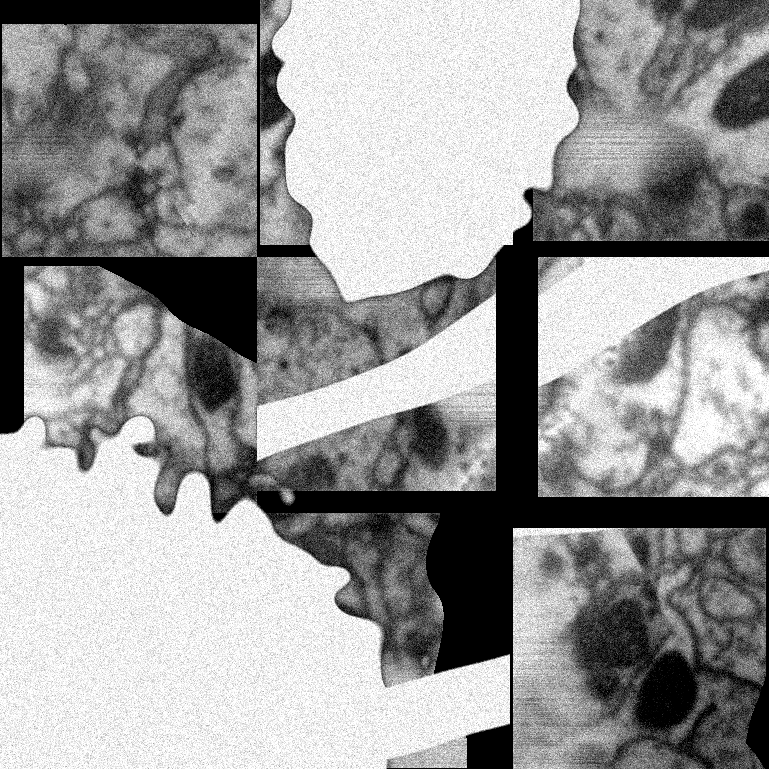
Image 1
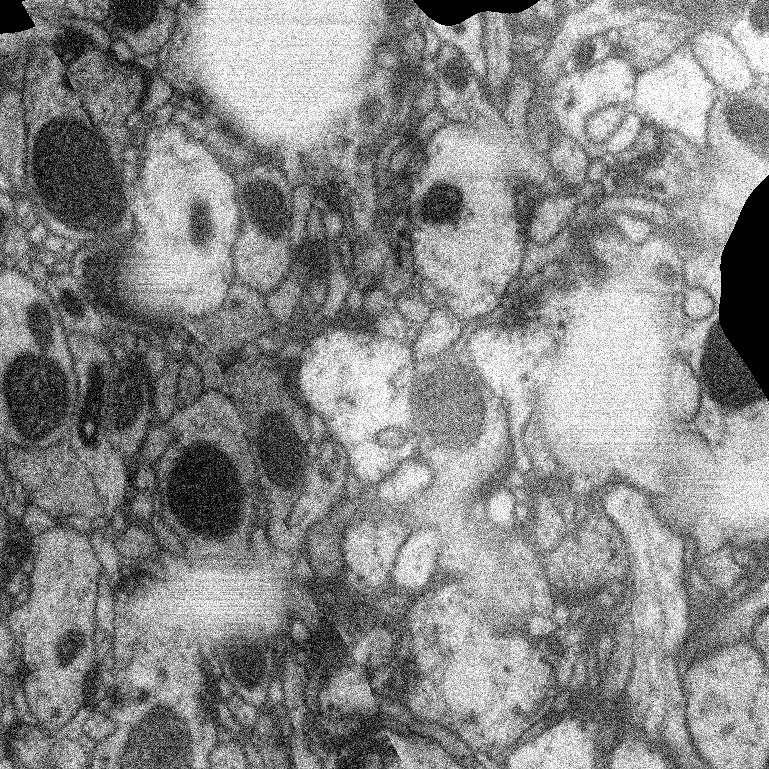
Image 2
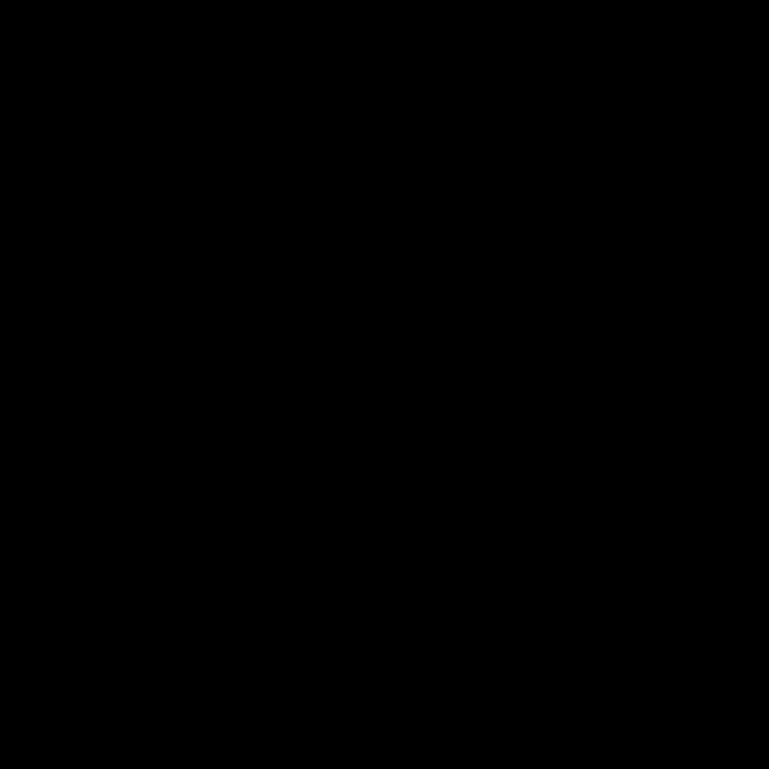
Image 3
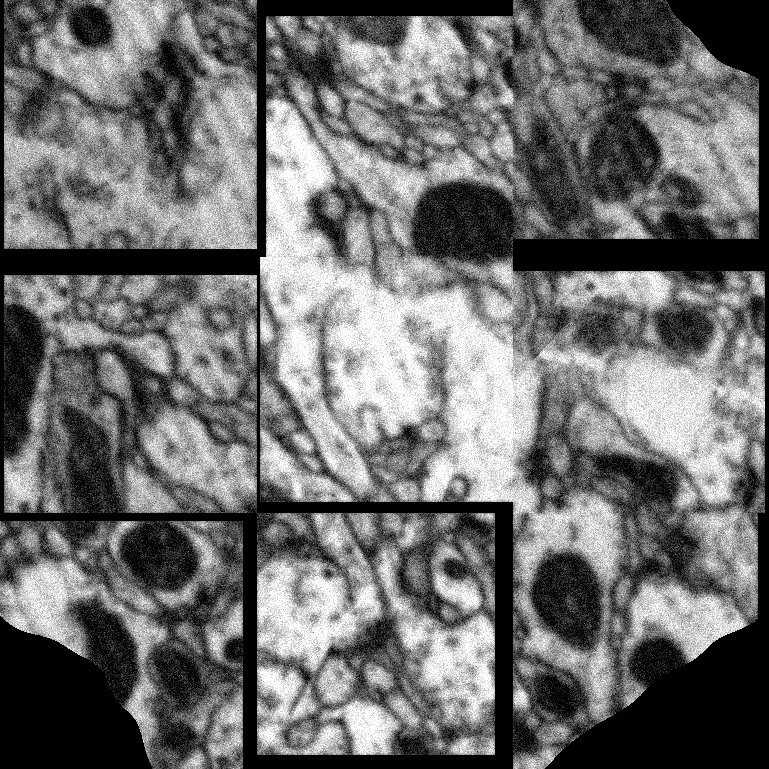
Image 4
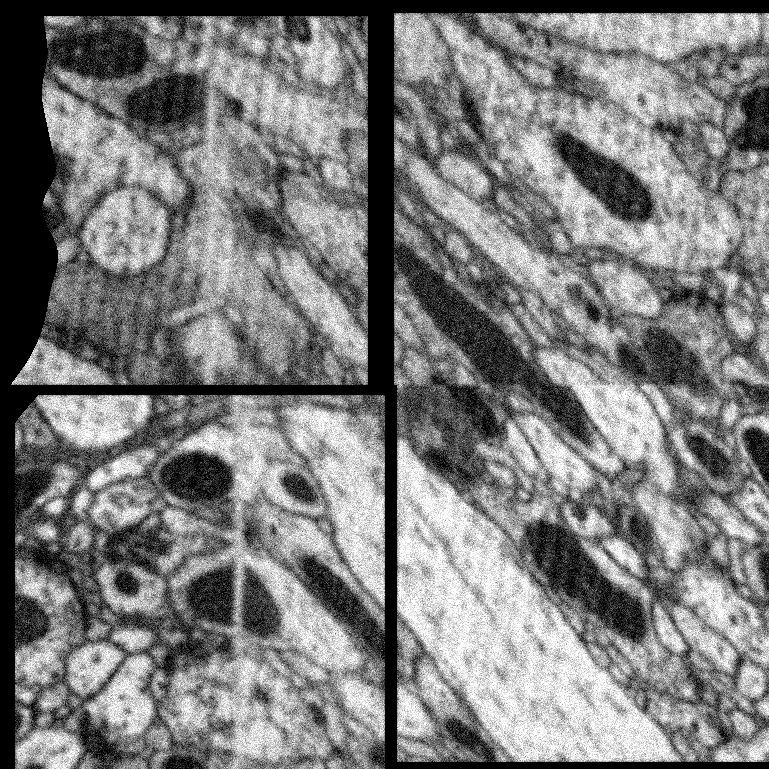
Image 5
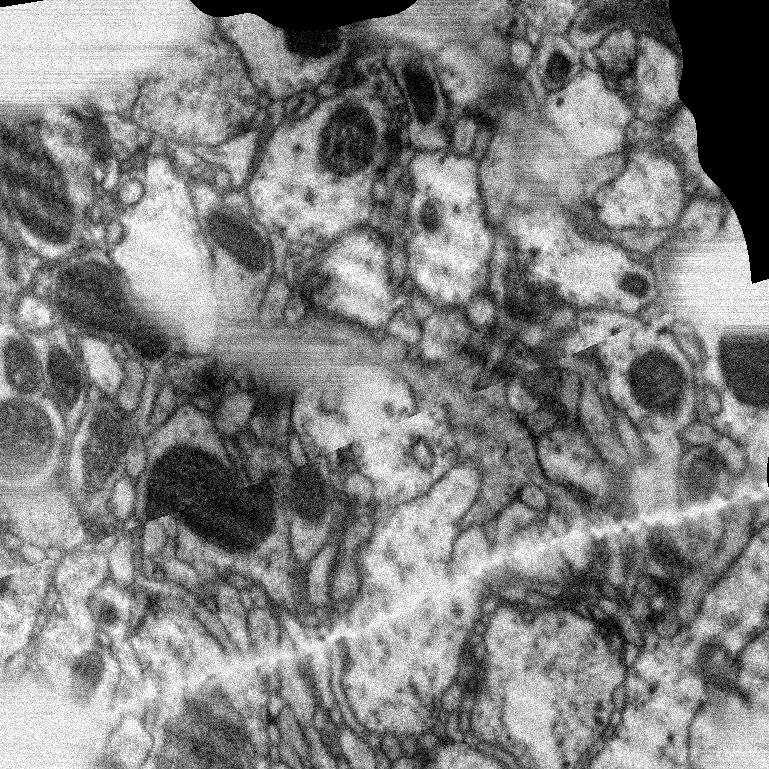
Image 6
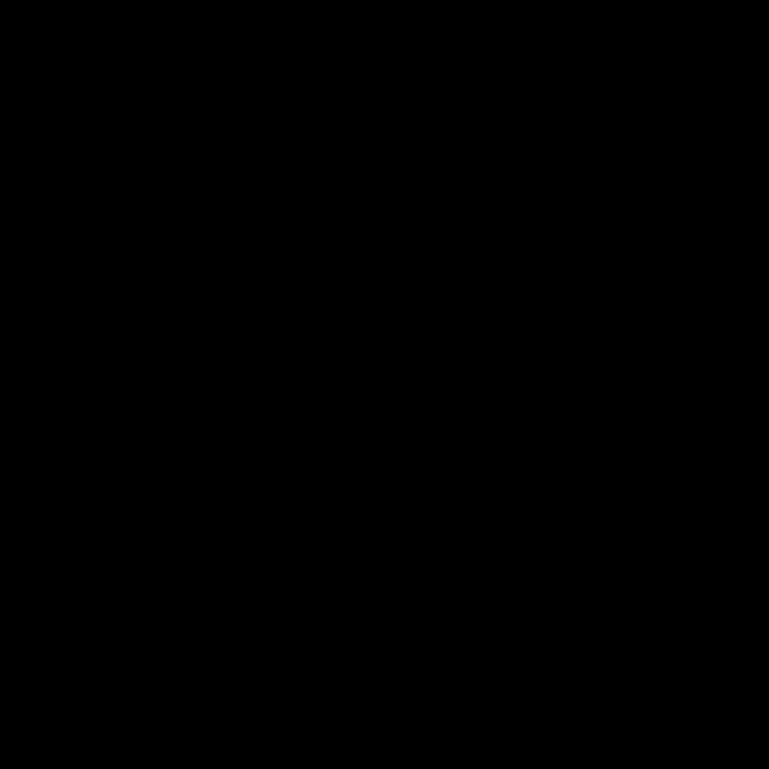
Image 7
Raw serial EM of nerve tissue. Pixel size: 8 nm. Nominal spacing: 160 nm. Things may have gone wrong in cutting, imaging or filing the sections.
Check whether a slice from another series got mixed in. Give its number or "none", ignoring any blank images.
5

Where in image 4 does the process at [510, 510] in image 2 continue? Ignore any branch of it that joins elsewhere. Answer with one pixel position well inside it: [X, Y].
[23, 300]

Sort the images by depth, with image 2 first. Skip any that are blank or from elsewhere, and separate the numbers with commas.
2, 6, 4, 1

